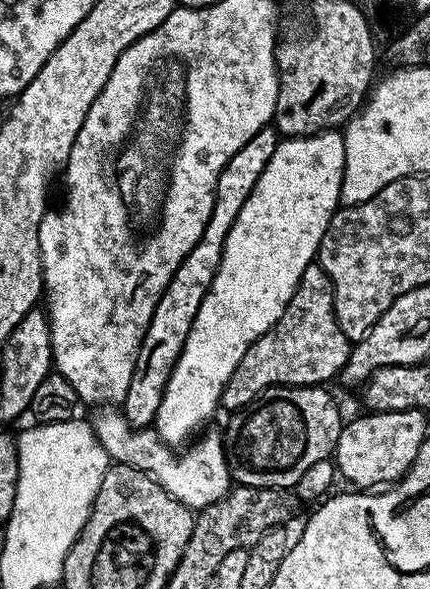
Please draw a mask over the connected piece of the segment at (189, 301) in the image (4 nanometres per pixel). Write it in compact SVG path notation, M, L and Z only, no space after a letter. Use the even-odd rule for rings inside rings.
M272 125L259 128L259 132L255 132L255 136L251 136L251 140L247 140L247 144L243 144L243 148L239 148L239 152L231 156L231 160L227 160L223 172L219 172L211 220L207 220L207 228L203 228L203 236L199 236L195 248L191 248L183 264L175 268L171 284L167 284L159 304L155 304L155 316L151 316L151 324L139 348L135 372L131 372L131 385L127 387L127 396L123 403L125 421L130 427L149 428L154 425L173 366L179 360L181 349L187 340L187 332L191 332L191 324L199 312L199 304L207 296L215 280L215 272L219 272L223 248L235 224L235 216L239 216L239 208L247 204L247 196L251 196L259 176L263 176L263 168L267 168L267 160L271 160L278 141L279 135Z

